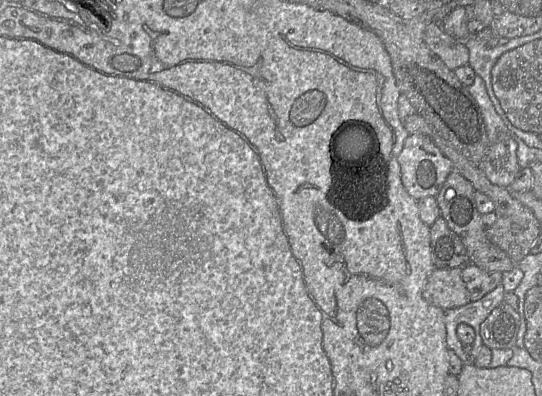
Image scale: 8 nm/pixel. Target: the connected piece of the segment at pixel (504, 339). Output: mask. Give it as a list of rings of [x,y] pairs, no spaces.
[[[505,302],[495,307],[482,322],[480,334],[483,344],[492,349],[516,347],[519,313]]]

